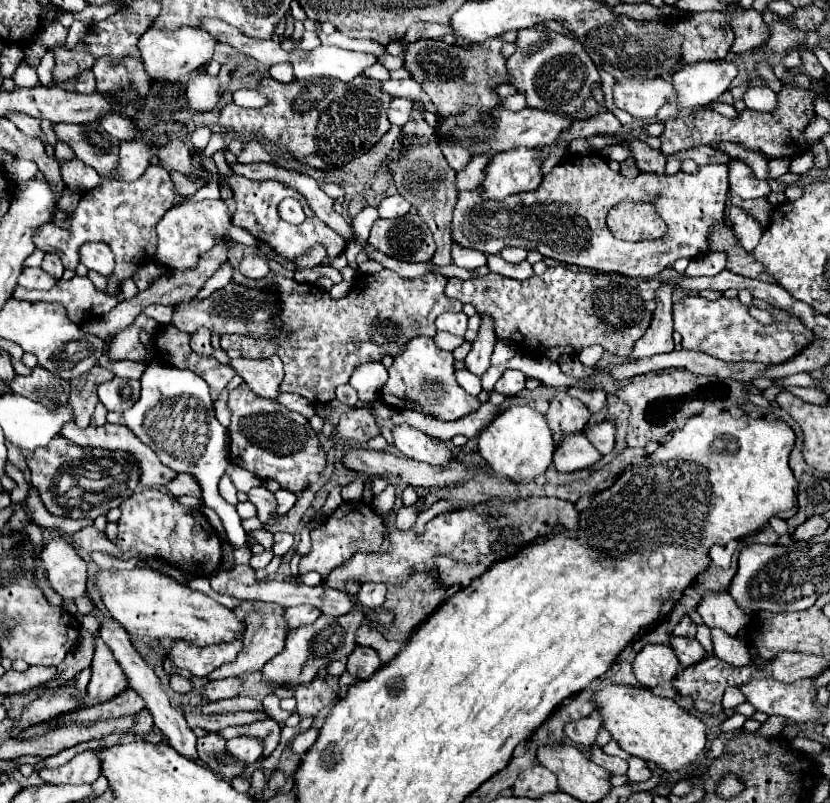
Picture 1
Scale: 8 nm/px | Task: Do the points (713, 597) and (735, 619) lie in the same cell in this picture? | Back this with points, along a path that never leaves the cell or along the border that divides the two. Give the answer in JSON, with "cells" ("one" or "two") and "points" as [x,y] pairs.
{"cells":"one","points":[[731,623]]}

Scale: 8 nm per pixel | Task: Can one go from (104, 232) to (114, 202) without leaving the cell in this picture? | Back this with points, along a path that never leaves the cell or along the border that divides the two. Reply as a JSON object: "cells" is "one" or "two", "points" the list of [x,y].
{"cells":"one","points":[[109,212]]}

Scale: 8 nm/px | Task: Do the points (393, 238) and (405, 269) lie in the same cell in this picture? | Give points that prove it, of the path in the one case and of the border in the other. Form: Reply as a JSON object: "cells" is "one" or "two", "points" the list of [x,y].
{"cells":"two","points":[[367,243],[376,250],[404,262],[418,263],[430,261]]}

